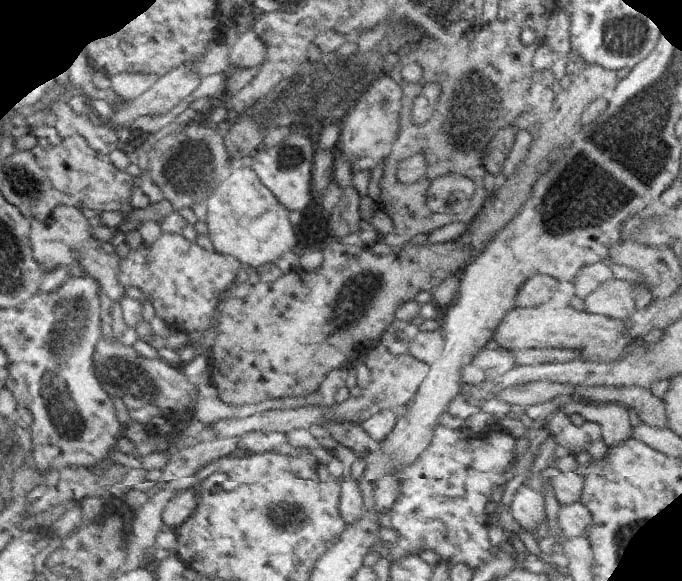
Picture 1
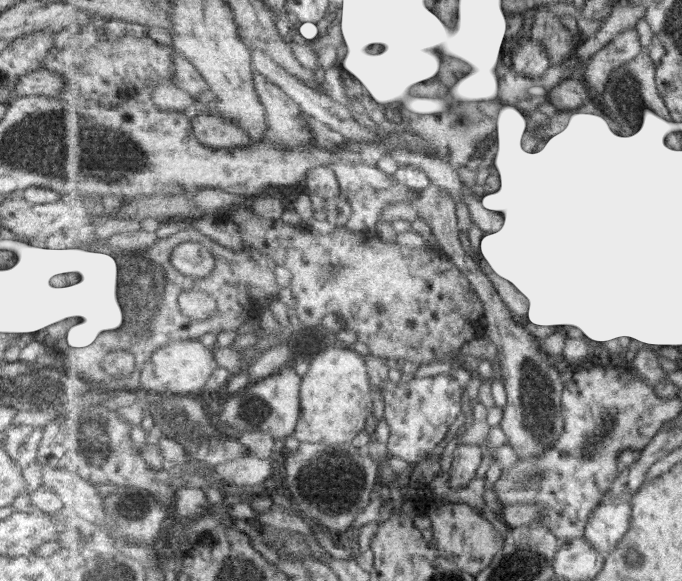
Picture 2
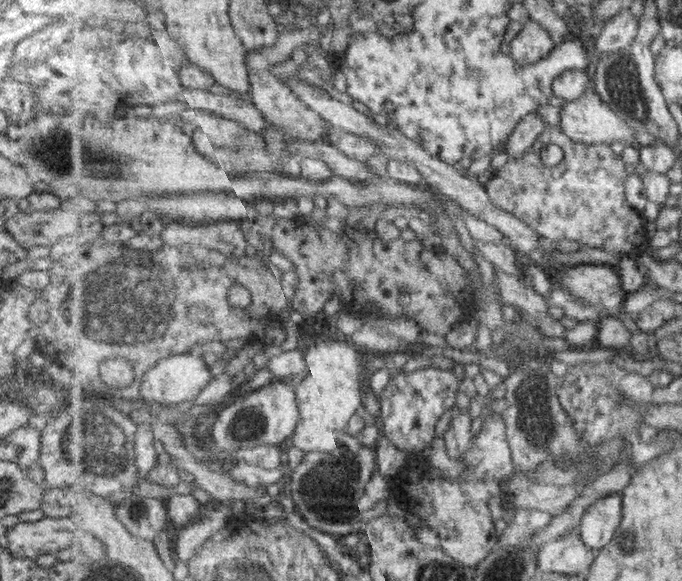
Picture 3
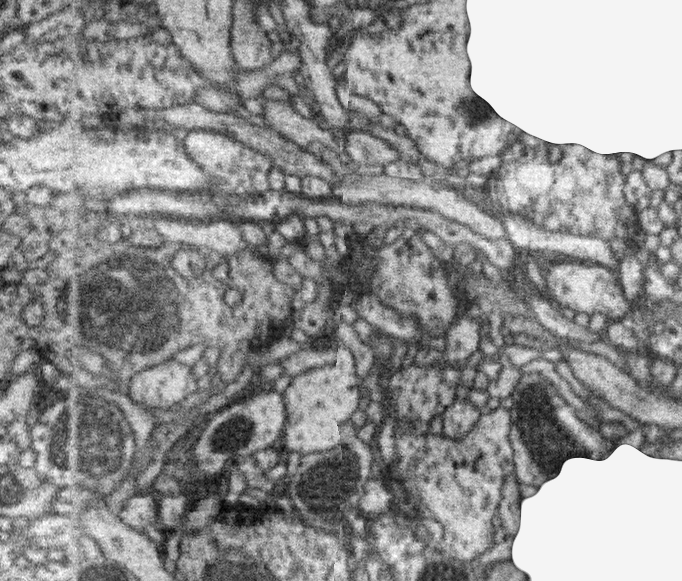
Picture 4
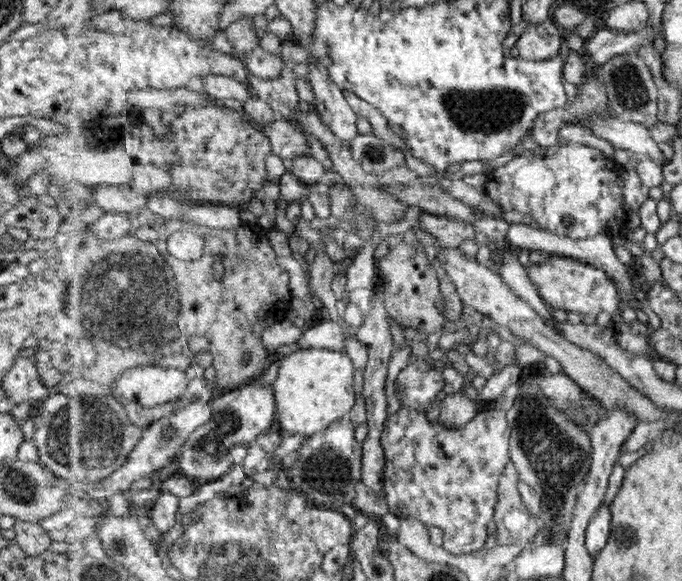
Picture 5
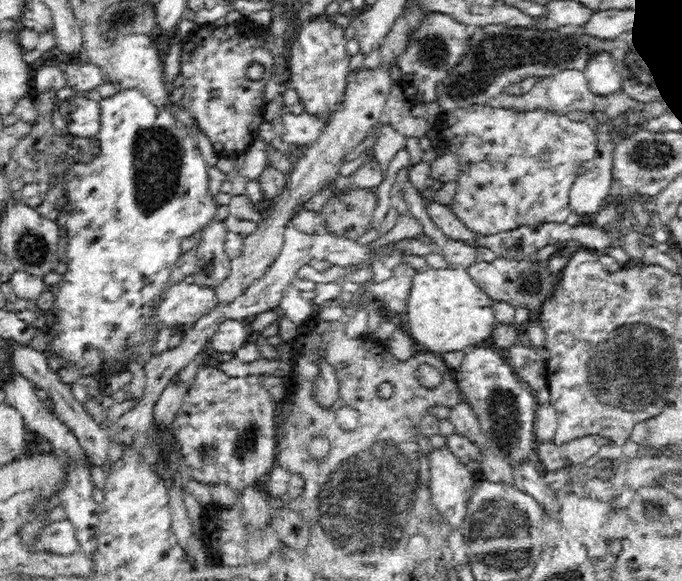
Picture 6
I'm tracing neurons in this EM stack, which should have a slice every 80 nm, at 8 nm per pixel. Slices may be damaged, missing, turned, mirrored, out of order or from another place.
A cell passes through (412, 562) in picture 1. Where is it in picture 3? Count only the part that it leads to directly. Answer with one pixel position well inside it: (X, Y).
(533, 43)

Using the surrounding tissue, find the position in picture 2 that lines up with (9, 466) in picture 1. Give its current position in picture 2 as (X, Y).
(679, 439)

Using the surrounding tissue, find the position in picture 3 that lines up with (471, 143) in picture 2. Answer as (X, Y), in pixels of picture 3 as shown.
(467, 134)

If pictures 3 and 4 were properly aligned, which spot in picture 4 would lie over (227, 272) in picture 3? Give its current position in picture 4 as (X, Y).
(224, 272)

